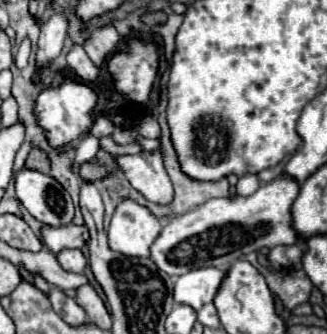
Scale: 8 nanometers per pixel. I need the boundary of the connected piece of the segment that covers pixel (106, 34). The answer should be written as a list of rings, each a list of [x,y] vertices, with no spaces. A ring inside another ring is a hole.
[[[106,24],[106,26],[96,28],[84,40],[84,50],[96,66],[102,66],[104,60],[118,48],[118,42],[120,42],[120,36],[118,36],[116,28],[112,24]]]

